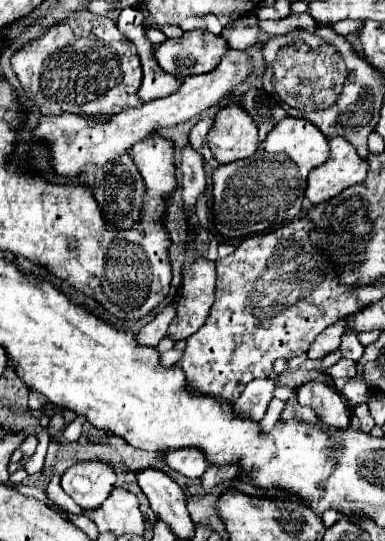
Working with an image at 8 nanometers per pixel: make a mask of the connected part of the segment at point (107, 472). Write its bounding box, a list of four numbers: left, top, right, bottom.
[61,461,115,509]

